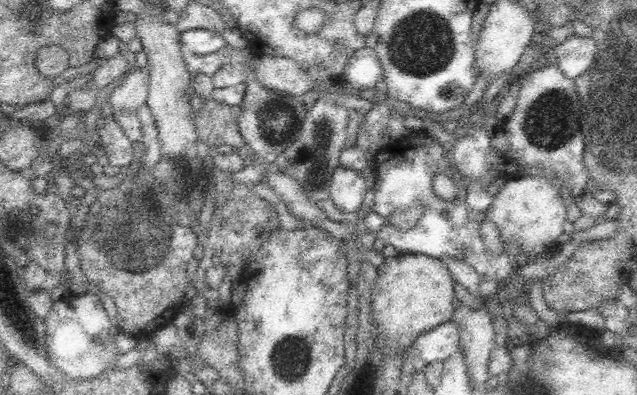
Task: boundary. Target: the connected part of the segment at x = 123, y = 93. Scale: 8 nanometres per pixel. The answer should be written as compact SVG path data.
M133 67L119 87L114 88L108 97L113 111L124 110L136 112L147 101L148 94L148 70Z

